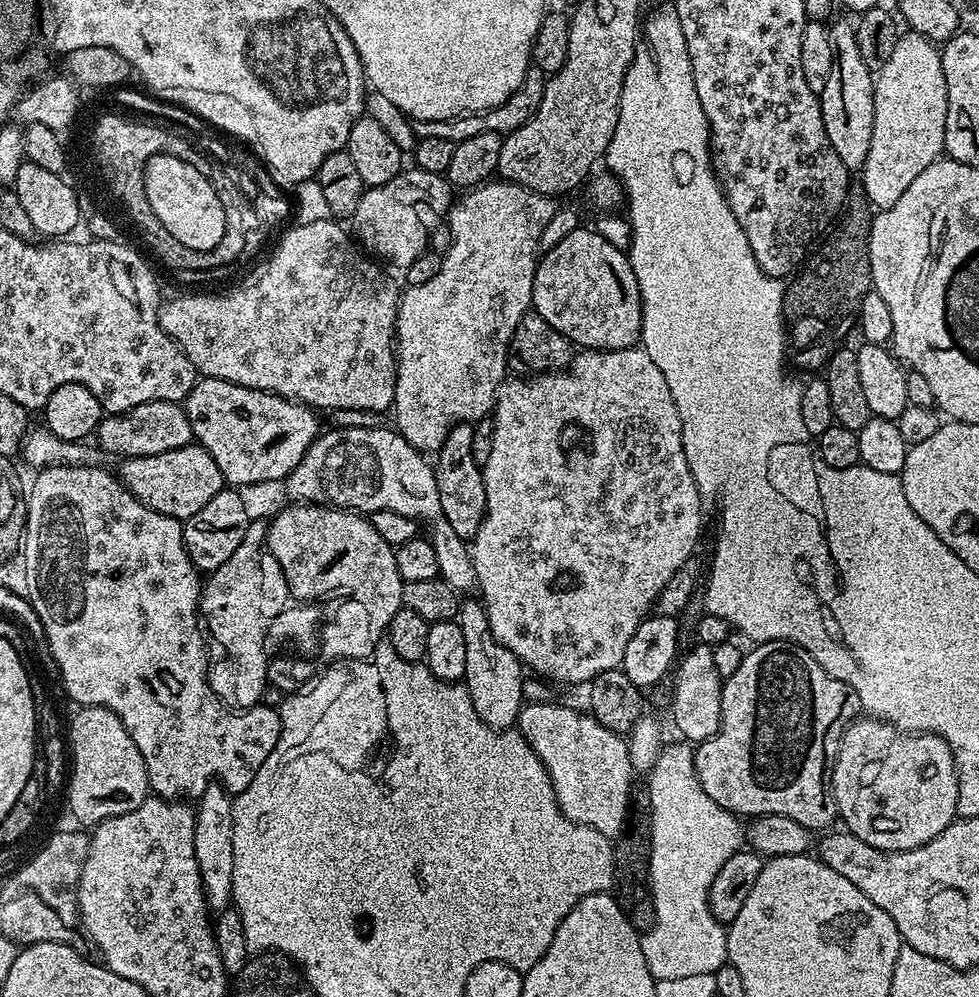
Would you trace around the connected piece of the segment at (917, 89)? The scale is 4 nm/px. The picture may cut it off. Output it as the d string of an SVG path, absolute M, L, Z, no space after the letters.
M908 30L897 37L894 51L875 75L874 130L870 134L870 154L862 169L867 203L873 209L894 206L898 198L944 152L946 126L946 78L937 45Z

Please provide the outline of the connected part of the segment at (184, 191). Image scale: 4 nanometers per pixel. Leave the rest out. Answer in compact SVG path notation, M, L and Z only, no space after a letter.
M161 154L150 158L144 171L146 198L158 220L182 246L190 246L190 250L214 250L226 232L226 213L215 193L215 186L209 177L198 174L190 162L182 158L174 158Z

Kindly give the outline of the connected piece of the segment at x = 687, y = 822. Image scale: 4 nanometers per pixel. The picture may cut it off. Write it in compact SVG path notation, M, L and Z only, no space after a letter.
M679 743L663 745L658 762L646 778L652 803L650 823L655 829L648 868L654 878L656 911L652 927L641 935L640 945L646 966L657 981L715 974L726 963L728 934L710 910L708 891L718 878L718 870L742 848L741 821L702 790L693 745Z

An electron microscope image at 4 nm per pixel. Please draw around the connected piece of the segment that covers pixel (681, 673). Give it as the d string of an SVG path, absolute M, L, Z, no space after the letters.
M699 642L693 645L688 653L685 651L679 657L674 668L676 685L672 688L672 720L685 741L699 742L709 740L720 729L724 685L714 666L713 645Z

